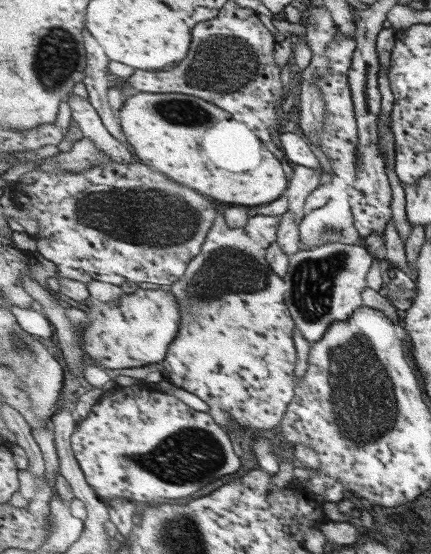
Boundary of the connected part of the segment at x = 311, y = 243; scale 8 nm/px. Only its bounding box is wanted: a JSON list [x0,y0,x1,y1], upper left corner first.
[300,207,367,250]

